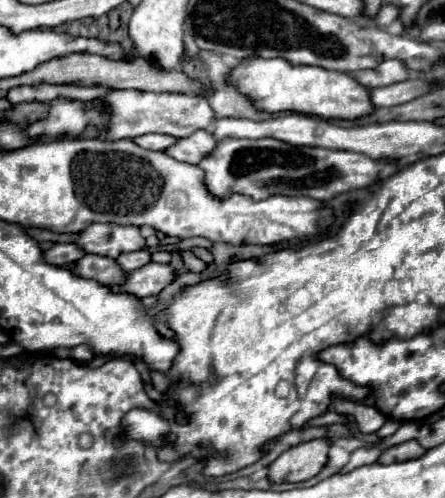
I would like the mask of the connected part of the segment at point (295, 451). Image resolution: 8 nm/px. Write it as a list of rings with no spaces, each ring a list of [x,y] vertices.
[[[315,438],[303,444],[297,444],[283,452],[271,466],[269,466],[269,480],[281,482],[303,482],[321,472],[327,462],[329,440]]]

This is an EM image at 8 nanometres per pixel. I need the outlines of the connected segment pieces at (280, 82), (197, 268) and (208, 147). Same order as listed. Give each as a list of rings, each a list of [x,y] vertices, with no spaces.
[[[251,56],[239,62],[237,68],[231,72],[231,84],[247,98],[253,100],[253,104],[259,110],[265,112],[301,112],[301,114],[311,114],[311,116],[321,116],[321,118],[337,118],[337,120],[359,120],[369,116],[369,112],[375,110],[371,104],[371,92],[363,84],[359,84],[353,76],[345,72],[333,72],[325,70],[319,66],[291,66],[287,60],[273,58],[265,60],[259,56]]]
[[[180,250],[175,252],[181,256],[186,267],[193,272],[202,272],[205,269],[205,262],[201,259],[197,258],[191,251],[189,250]]]
[[[199,130],[195,134],[191,134],[189,138],[181,138],[177,144],[173,144],[167,154],[181,160],[181,162],[189,162],[189,164],[199,164],[209,152],[213,152],[217,140],[205,132]]]

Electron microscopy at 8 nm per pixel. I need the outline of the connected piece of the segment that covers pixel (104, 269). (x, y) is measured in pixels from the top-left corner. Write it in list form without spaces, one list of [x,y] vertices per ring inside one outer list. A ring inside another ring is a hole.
[[[85,254],[75,264],[73,272],[77,276],[83,276],[83,278],[95,278],[97,282],[101,282],[105,286],[115,286],[115,284],[123,284],[125,282],[125,270],[121,270],[119,264],[109,256]]]

